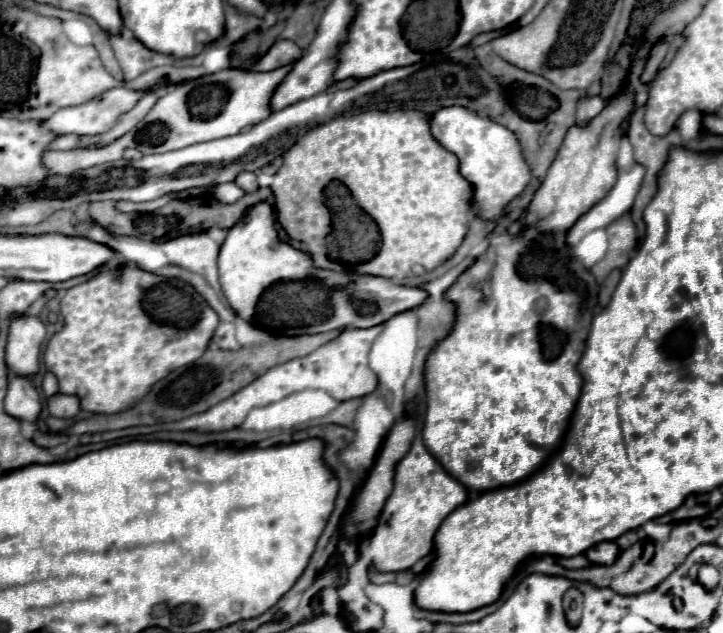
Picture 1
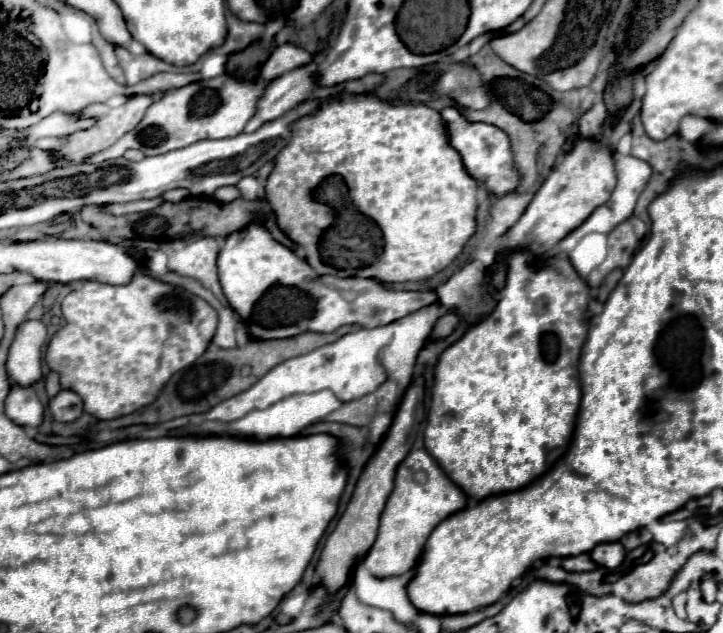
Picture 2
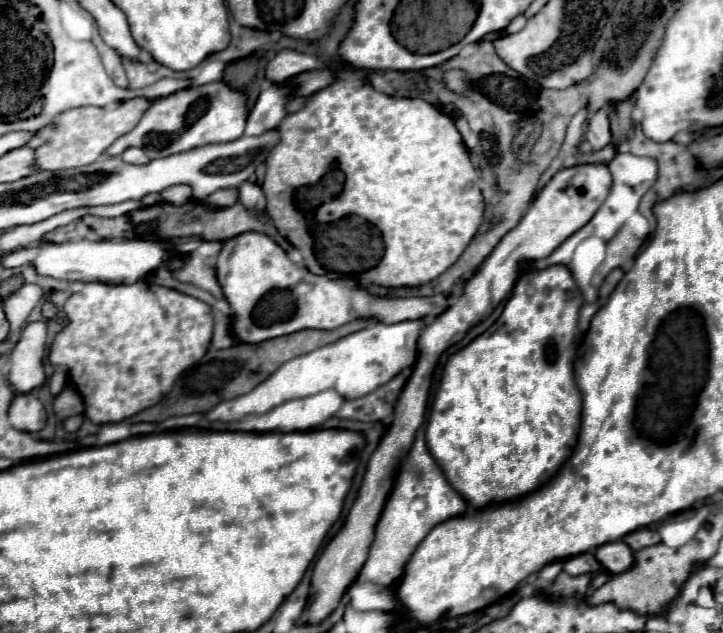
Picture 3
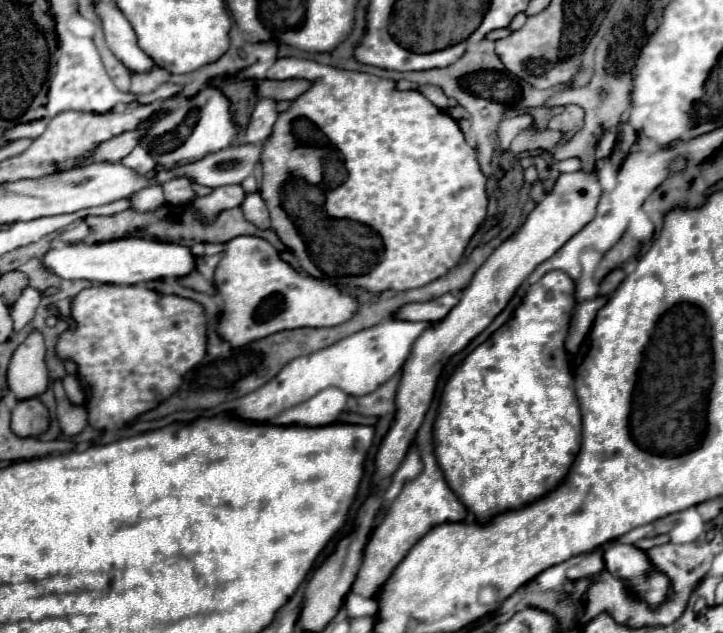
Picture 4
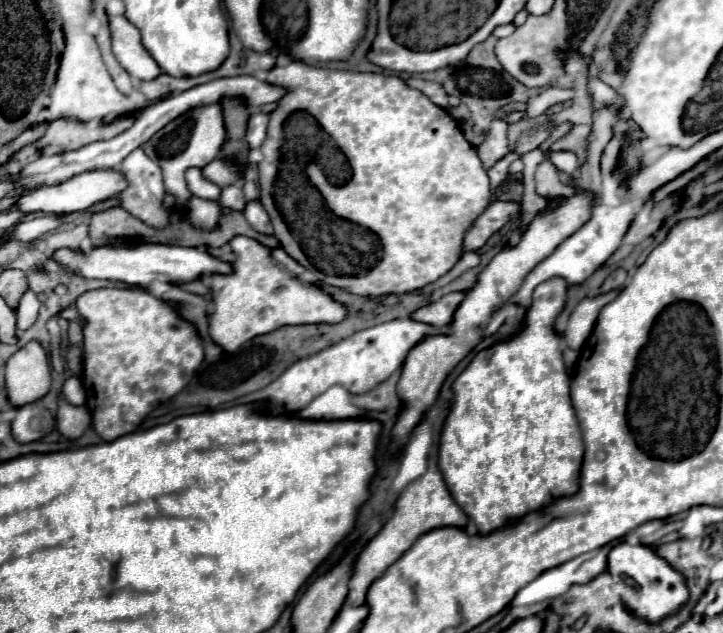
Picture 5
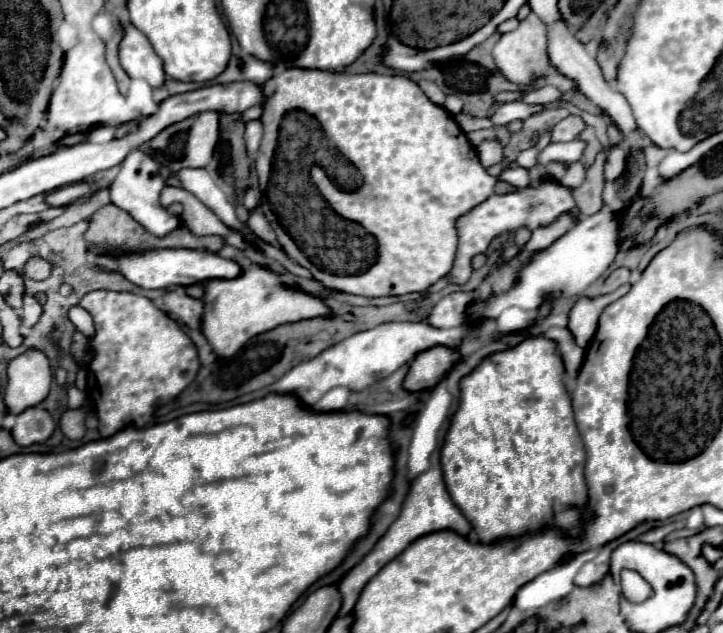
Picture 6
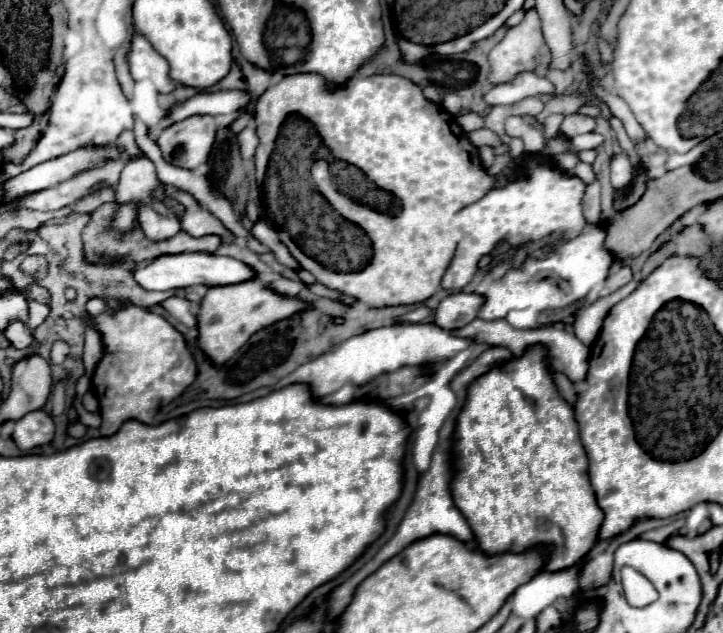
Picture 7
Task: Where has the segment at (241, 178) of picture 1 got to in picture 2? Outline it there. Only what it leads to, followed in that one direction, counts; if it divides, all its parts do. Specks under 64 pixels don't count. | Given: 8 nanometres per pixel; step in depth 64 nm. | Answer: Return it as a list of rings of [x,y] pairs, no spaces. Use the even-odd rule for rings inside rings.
[[[254,176],[242,178],[236,188],[240,190],[240,196],[244,200],[262,200],[264,198],[264,186],[260,186],[260,182]]]

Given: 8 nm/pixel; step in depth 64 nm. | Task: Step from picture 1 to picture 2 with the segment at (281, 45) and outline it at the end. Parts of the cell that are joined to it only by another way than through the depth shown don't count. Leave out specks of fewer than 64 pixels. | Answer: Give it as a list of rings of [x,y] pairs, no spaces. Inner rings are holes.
[[[284,44],[284,46],[278,46],[272,56],[266,60],[266,64],[262,66],[260,70],[260,78],[262,80],[276,80],[280,78],[282,74],[294,70],[294,68],[300,68],[300,66],[306,66],[312,62],[312,54],[294,46],[294,44]]]

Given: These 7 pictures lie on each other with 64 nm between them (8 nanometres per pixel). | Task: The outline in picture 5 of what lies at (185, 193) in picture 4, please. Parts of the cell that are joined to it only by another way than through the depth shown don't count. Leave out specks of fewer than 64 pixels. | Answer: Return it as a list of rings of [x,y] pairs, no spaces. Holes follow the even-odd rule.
[[[202,106],[200,110],[190,110],[188,114],[184,114],[184,118],[176,118],[176,122],[164,126],[164,130],[160,130],[160,134],[154,134],[142,148],[154,162],[160,164],[166,192],[174,194],[178,198],[178,204],[186,204],[188,198],[192,196],[184,180],[186,168],[210,164],[216,158],[220,146],[224,144],[224,138],[226,138],[226,130],[224,130],[222,108]]]

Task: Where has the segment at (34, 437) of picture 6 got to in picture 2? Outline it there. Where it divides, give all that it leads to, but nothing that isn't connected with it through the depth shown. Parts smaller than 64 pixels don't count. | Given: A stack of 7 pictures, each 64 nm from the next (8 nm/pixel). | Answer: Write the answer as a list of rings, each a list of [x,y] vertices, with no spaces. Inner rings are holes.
[[[14,386],[6,398],[6,414],[18,426],[38,428],[44,420],[44,408],[36,396],[36,392],[28,388]]]

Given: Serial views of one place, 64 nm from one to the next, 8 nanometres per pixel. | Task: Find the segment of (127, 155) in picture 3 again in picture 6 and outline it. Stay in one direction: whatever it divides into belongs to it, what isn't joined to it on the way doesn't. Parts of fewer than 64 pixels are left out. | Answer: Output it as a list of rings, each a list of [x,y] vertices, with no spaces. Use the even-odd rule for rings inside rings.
[[[132,150],[124,162],[122,162],[122,170],[120,174],[116,176],[116,180],[112,182],[110,186],[110,196],[112,196],[112,202],[116,206],[120,206],[122,210],[126,210],[128,214],[132,214],[132,218],[136,222],[142,224],[142,228],[146,232],[150,232],[152,236],[166,236],[170,234],[172,230],[176,230],[180,226],[180,220],[174,218],[172,214],[168,214],[162,204],[160,204],[160,192],[162,188],[166,186],[164,178],[158,174],[158,164],[156,160],[152,160],[150,156],[146,156],[142,150]]]

